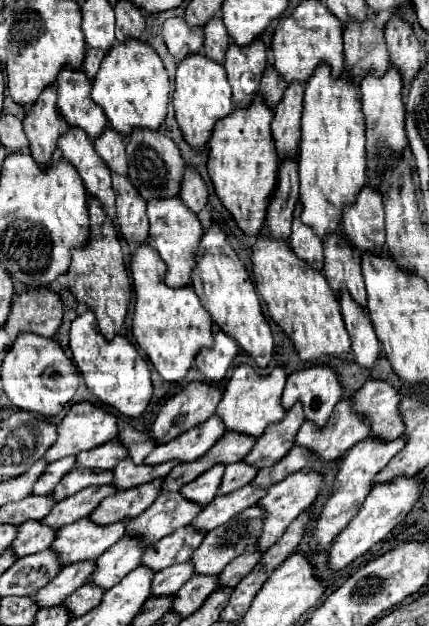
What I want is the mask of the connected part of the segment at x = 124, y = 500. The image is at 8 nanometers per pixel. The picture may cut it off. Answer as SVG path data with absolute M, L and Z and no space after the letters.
M154 480L150 484L142 484L132 490L116 492L116 494L104 498L88 518L100 526L114 524L124 518L136 518L160 494L160 484L162 484L162 480Z

